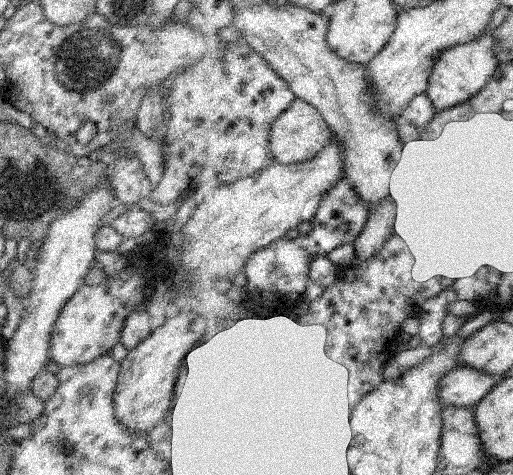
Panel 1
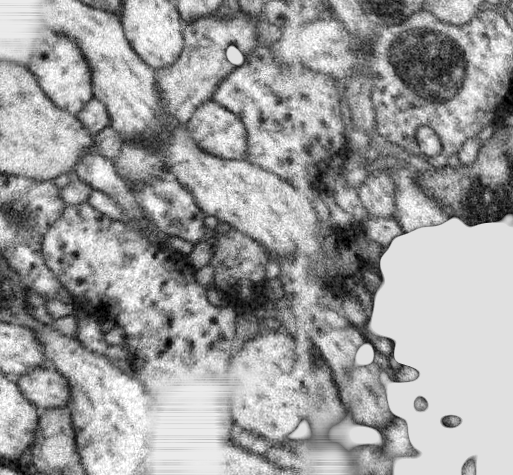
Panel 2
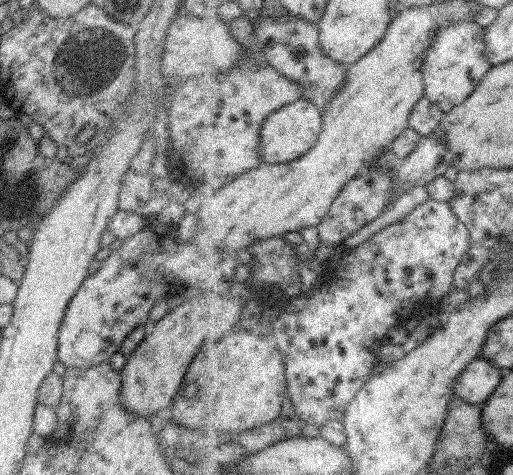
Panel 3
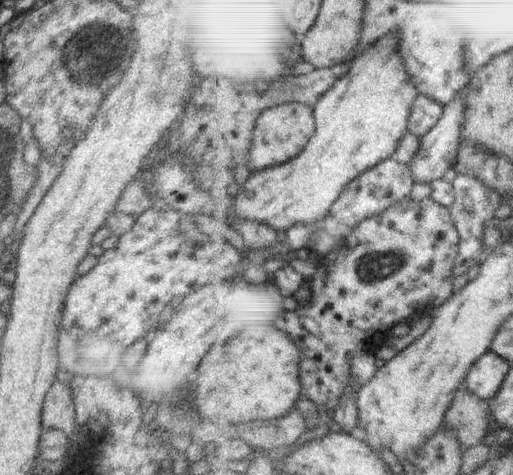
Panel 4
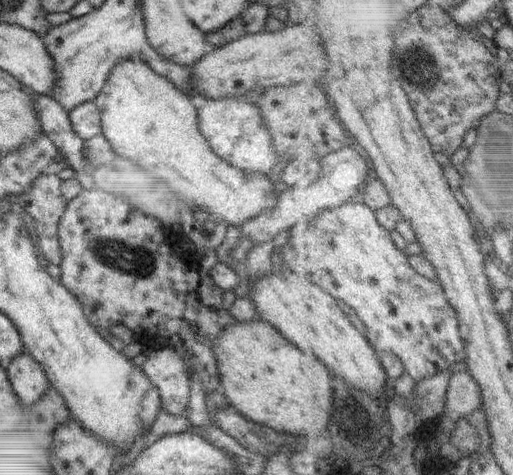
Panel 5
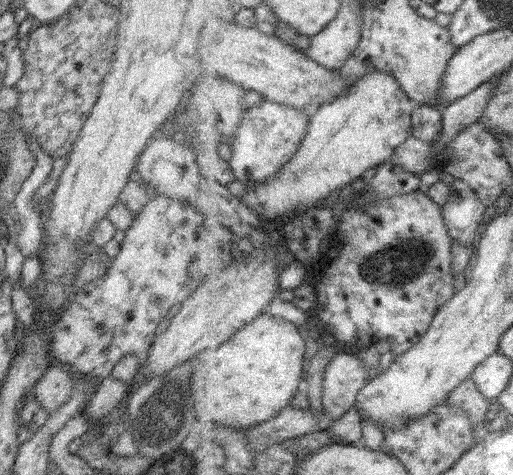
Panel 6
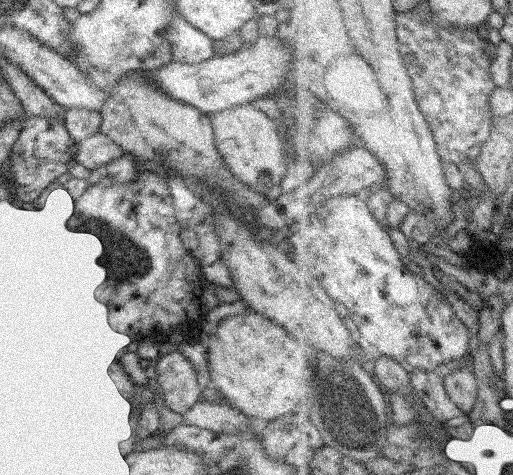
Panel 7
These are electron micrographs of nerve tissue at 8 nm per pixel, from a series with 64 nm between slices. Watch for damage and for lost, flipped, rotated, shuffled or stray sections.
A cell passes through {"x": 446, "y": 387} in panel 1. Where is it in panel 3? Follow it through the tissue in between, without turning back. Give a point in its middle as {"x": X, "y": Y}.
{"x": 481, "y": 380}

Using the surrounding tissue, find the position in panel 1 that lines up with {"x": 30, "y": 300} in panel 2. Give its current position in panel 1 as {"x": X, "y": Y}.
{"x": 485, "y": 295}

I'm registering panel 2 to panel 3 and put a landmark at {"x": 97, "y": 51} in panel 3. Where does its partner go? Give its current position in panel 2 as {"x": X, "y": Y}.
{"x": 419, "y": 53}

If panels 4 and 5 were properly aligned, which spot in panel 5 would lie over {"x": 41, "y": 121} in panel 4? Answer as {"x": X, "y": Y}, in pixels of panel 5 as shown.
{"x": 457, "y": 124}

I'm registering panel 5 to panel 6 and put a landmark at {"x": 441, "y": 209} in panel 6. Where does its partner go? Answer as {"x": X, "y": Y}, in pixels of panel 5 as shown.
{"x": 70, "y": 202}

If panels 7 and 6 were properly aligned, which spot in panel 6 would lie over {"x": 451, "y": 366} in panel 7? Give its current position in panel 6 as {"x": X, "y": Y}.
{"x": 64, "y": 366}

